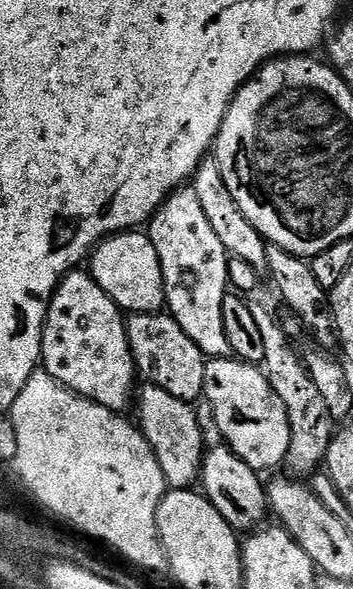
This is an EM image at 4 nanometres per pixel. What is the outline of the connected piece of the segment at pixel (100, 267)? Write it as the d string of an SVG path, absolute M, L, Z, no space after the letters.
M144 230L123 231L98 243L87 263L93 280L115 300L122 312L151 315L166 306L163 269L155 245Z

